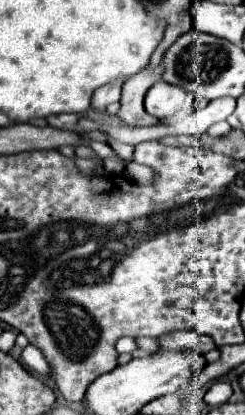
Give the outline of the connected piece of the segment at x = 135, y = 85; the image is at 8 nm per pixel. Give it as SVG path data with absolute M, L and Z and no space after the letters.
M163 65L157 67L147 67L139 75L133 75L123 83L123 93L121 93L121 109L119 117L129 123L129 125L157 125L159 119L151 117L145 107L143 99L147 95L147 89L159 81L163 75Z

